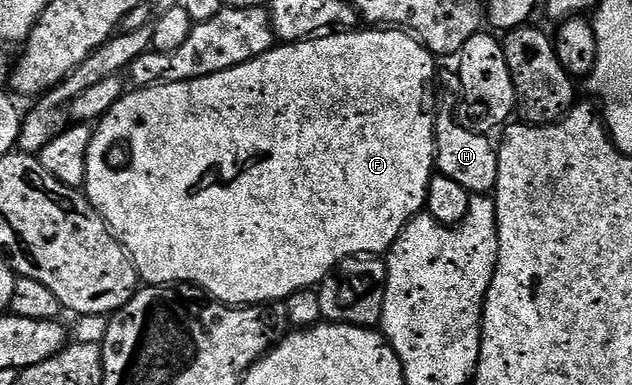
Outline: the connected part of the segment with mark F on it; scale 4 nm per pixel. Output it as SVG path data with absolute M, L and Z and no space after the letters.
M353 30L350 32L339 32L326 38L316 38L314 40L303 40L297 44L281 43L273 47L271 52L262 54L242 66L234 66L230 70L215 72L202 78L194 78L186 82L170 82L169 84L155 84L149 88L136 88L125 91L123 98L116 103L111 110L95 125L90 142L90 150L86 158L86 182L83 191L86 193L88 201L96 207L96 212L100 215L109 228L112 235L119 240L132 257L136 272L140 275L141 281L148 286L175 286L177 284L190 284L193 288L201 288L203 292L222 301L224 304L233 306L247 306L249 304L274 304L288 299L290 294L294 294L303 288L316 288L336 271L337 267L346 258L351 256L374 256L379 257L387 253L393 242L402 234L402 230L410 223L414 217L421 215L425 211L427 202L427 188L434 175L436 166L436 118L438 107L432 101L432 96L428 93L428 87L432 84L432 79L436 76L437 57L433 56L415 36L403 30L368 30L372 32L360 32Z

